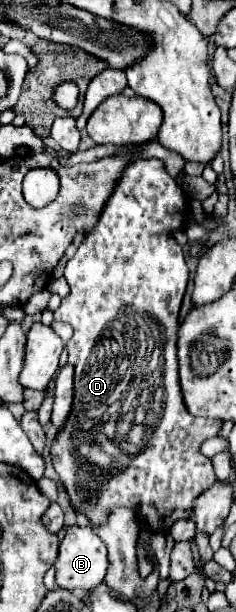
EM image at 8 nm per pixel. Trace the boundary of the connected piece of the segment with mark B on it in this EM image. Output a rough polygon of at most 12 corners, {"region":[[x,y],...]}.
{"region":[[73,525],[59,543],[55,583],[87,591],[105,579],[107,547]]}

